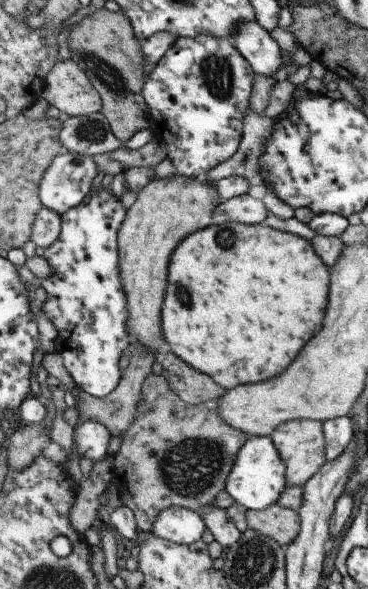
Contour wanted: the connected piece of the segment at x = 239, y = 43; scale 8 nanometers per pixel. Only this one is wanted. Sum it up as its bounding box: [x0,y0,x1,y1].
[234,19,283,76]

